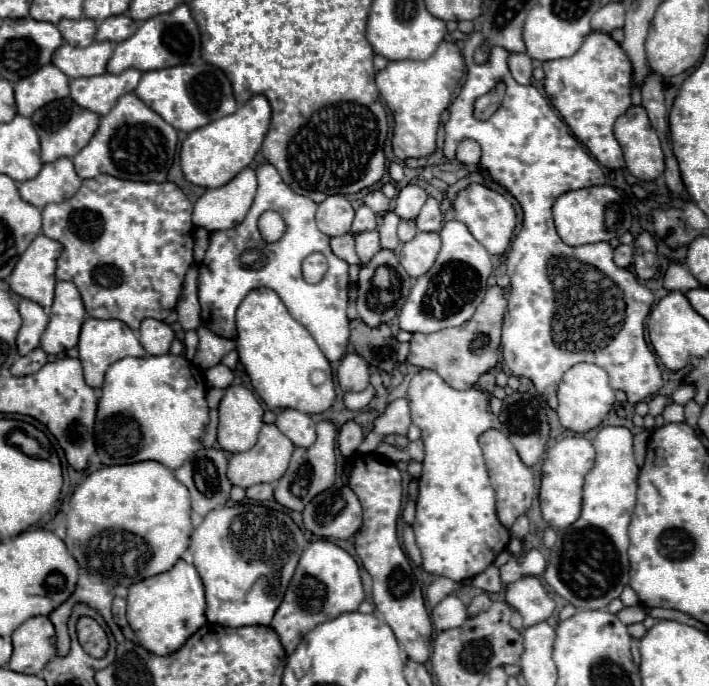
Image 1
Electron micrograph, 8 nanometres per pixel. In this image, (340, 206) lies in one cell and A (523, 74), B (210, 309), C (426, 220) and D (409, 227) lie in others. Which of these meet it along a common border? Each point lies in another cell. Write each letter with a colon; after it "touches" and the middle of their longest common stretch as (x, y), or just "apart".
A: apart
B: touches (316, 222)
C: apart
D: apart

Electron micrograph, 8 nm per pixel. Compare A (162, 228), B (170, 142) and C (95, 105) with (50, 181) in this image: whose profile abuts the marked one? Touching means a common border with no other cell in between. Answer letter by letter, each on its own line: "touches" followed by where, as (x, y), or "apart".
A: touches (66, 198)
B: touches (75, 169)
C: apart

